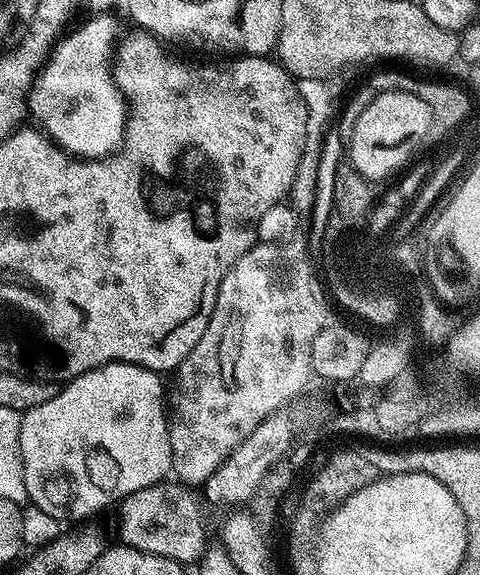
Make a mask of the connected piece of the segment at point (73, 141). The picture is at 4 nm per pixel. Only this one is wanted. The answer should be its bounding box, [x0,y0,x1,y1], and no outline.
[29,16,127,158]

